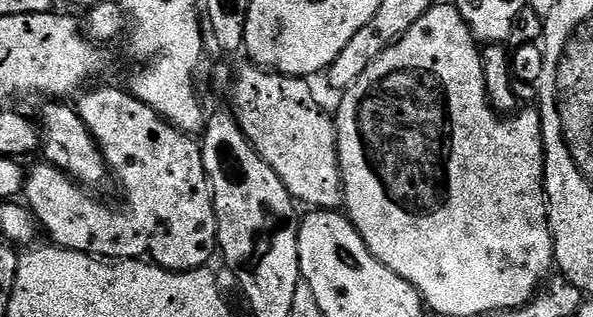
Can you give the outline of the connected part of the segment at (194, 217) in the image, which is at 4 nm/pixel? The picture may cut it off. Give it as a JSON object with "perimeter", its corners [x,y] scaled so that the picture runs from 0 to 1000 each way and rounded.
{"perimeter":[[[191,271],[155,284],[143,290],[152,297],[135,300],[137,325],[128,325],[126,344],[140,391],[157,420],[157,438],[164,445],[189,558],[191,549],[197,558],[211,609],[211,650],[199,662],[191,650],[175,650],[167,628],[148,625],[143,615],[148,609],[98,527],[67,517],[47,539],[39,603],[40,634],[64,716],[83,748],[78,754],[88,773],[105,776],[110,789],[132,789],[135,801],[155,801],[172,820],[250,820],[260,839],[300,858],[351,842],[369,779],[359,596],[352,587],[352,558],[342,517],[337,445],[298,410],[248,325],[211,284],[196,284]]]}

